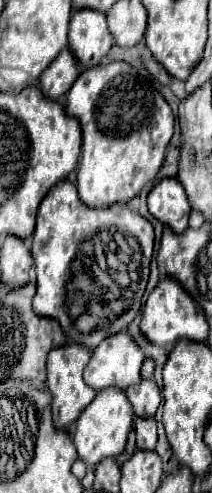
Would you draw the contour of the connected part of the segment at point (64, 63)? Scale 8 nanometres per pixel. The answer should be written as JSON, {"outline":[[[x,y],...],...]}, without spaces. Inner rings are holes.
{"outline":[[[64,49],[52,61],[52,65],[46,67],[44,75],[40,75],[40,91],[50,99],[58,99],[72,87],[76,77],[78,77],[78,63],[76,59],[72,59],[72,53]]]}

